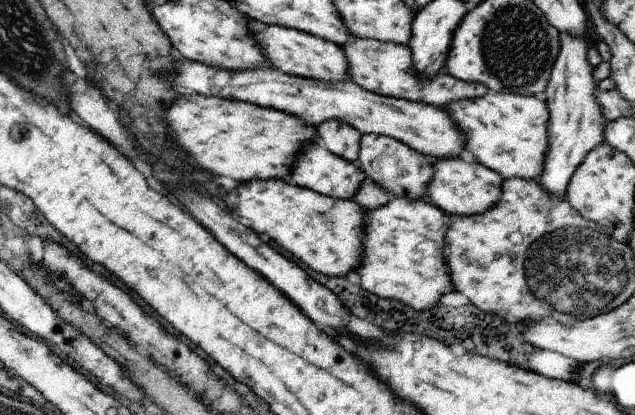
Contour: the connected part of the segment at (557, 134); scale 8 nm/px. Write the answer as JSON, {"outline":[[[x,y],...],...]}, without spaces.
{"outline":[[[559,33],[559,38],[561,48],[544,93],[546,105],[550,111],[548,126],[550,147],[546,149],[546,163],[537,181],[542,183],[542,187],[550,195],[564,198],[576,168],[583,159],[586,159],[590,151],[604,144],[604,127],[609,120],[604,117],[596,101],[596,91],[599,88],[594,81],[594,67],[588,63],[588,48],[591,42],[584,36],[578,37],[578,35],[566,35],[566,33]]]}

